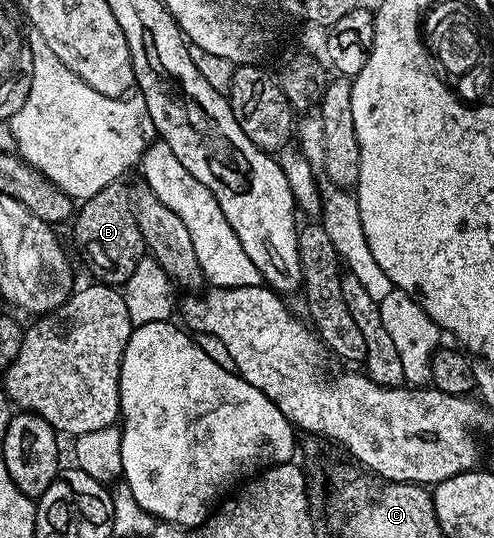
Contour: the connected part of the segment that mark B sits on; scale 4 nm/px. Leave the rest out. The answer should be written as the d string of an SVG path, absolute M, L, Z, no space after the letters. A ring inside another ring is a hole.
M118 180L109 187L101 187L97 195L78 206L73 217L75 241L83 248L91 264L91 273L95 276L92 278L96 282L116 287L126 286L137 263L145 256L141 227L137 227L135 208L131 202L132 186L123 184L122 180Z

